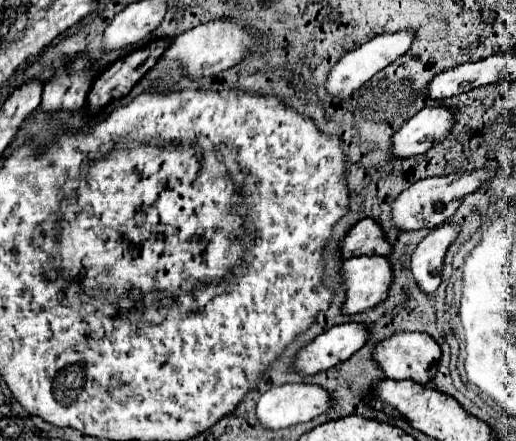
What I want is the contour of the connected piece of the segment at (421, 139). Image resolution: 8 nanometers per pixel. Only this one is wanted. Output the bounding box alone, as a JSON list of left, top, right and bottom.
[392,107,456,159]

